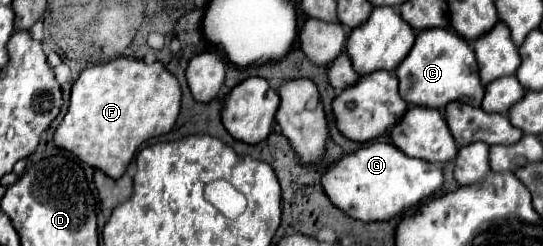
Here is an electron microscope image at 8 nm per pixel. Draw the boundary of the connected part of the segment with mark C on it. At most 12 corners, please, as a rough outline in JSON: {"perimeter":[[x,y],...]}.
{"perimeter":[[449,29],[417,33],[399,63],[407,105],[481,107],[475,53]]}

